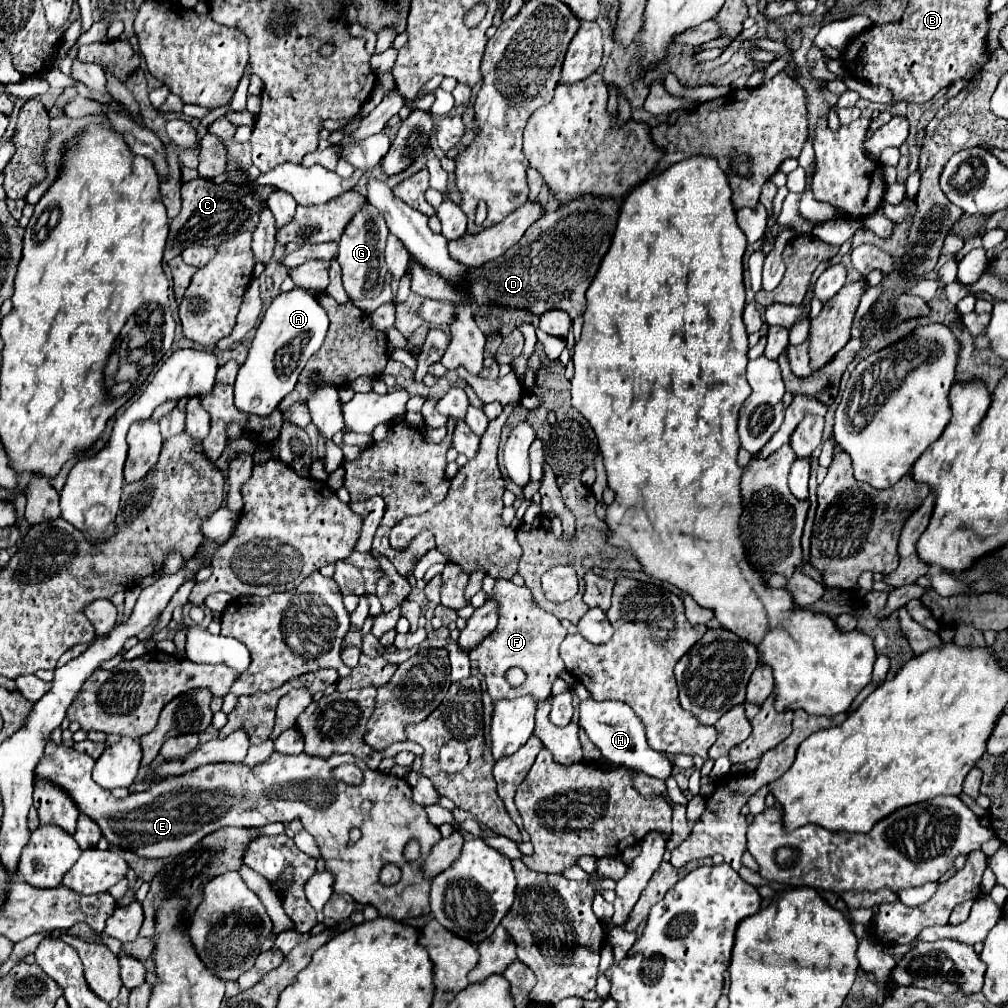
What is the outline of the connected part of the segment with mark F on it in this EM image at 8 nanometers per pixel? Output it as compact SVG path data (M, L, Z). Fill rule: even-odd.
M497 579L491 593L487 593L487 599L493 599L497 603L499 623L497 629L483 639L481 647L473 649L469 653L471 661L477 661L477 669L483 673L487 691L495 701L501 699L515 699L521 695L531 695L535 701L543 701L551 695L551 685L557 679L559 671L563 671L563 661L559 657L559 645L567 631L561 627L561 621L543 611L539 605L535 605L531 599L531 591L527 587L519 587L511 581ZM509 667L521 667L527 673L527 681L513 689L509 687L505 679L505 671Z

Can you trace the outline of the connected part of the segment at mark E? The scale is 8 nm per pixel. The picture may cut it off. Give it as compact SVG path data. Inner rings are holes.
M47 739L43 757L35 771L35 783L37 779L49 779L49 783L57 783L67 795L71 795L81 815L91 817L99 825L101 835L107 839L109 847L129 849L145 859L163 859L163 857L181 855L189 851L189 847L199 843L205 835L221 827L263 827L275 821L291 823L293 819L299 819L305 831L309 831L313 839L317 841L321 849L321 857L325 859L325 869L335 877L335 883L333 883L335 893L349 893L359 905L373 905L381 917L391 917L395 921L401 921L407 917L421 917L423 913L429 915L429 881L421 875L417 861L405 859L403 849L409 843L409 839L419 839L421 859L425 859L433 843L441 839L441 833L437 827L433 827L427 821L425 809L413 803L411 787L405 783L405 779L395 777L391 773L371 771L361 759L353 755L331 755L329 759L321 759L321 757L313 757L305 753L283 755L275 751L267 761L257 763L255 767L247 767L245 763L205 765L179 777L167 777L159 783L153 783L147 791L127 795L125 799L115 799L111 791L99 787L91 779L93 765L95 761L89 755L77 753L71 747L63 747ZM343 763L355 763L357 767L363 769L361 785L347 785L343 781L337 783L333 779L329 781L329 769L335 769ZM363 801L371 801L373 807L369 811L361 811ZM353 827L357 827L363 833L357 843L349 843L349 831ZM387 863L395 863L401 869L401 881L391 887L385 887L379 883L379 871Z

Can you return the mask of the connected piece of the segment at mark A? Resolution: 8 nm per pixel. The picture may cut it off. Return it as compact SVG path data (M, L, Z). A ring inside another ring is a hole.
M297 287L289 293L281 293L265 311L265 317L251 343L247 361L239 369L235 381L235 407L243 413L259 417L271 415L283 397L293 391L297 381L295 377L299 377L307 359L321 347L327 327L327 313L313 295Z

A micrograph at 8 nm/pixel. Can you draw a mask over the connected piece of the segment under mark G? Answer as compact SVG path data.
M365 201L365 207L361 207L361 211L357 211L357 215L349 221L339 241L337 261L343 269L343 287L349 299L365 299L365 297L373 299L383 291L385 275L387 275L387 267L383 259L387 235L389 235L389 229L385 225L383 215L369 201Z

